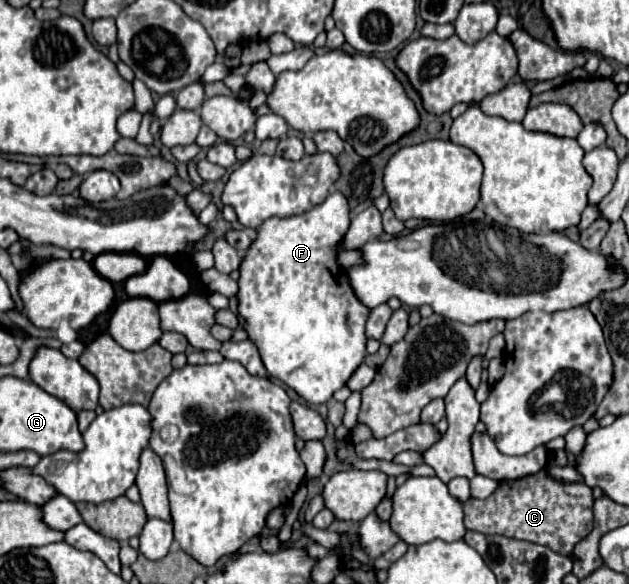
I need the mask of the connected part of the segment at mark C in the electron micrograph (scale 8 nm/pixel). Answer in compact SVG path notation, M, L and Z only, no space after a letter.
M541 469L517 481L501 481L497 491L483 501L469 499L463 505L463 513L469 531L515 537L571 555L573 547L593 529L593 495L585 483L563 483Z

